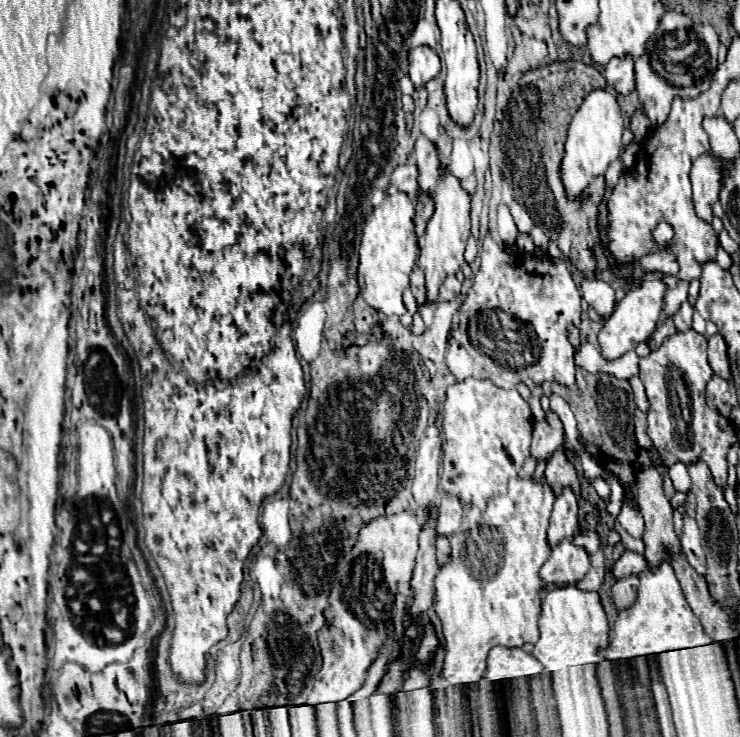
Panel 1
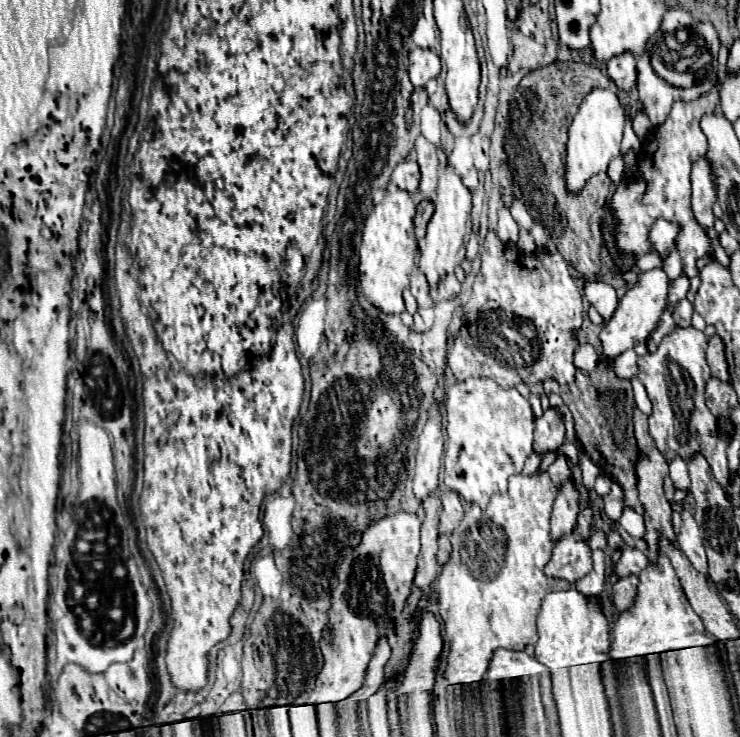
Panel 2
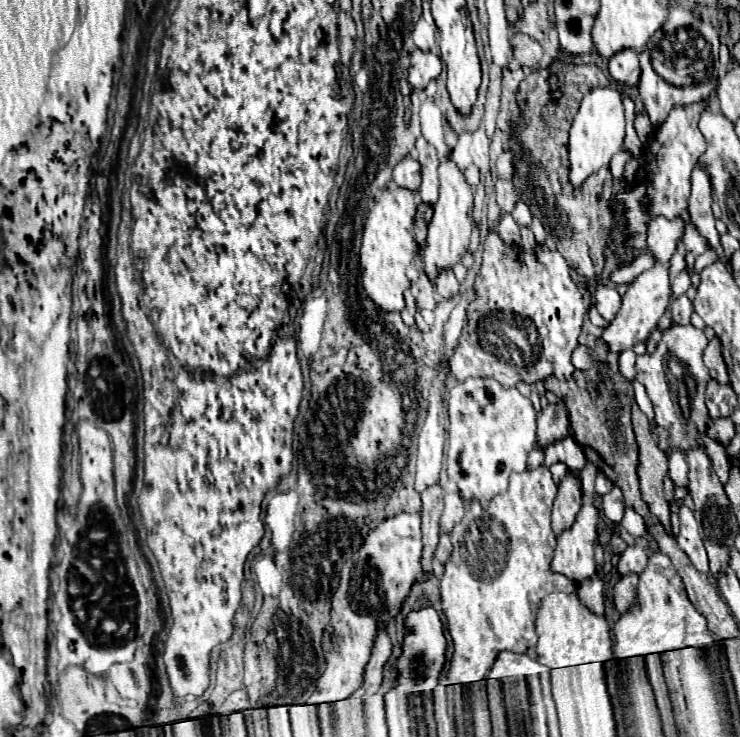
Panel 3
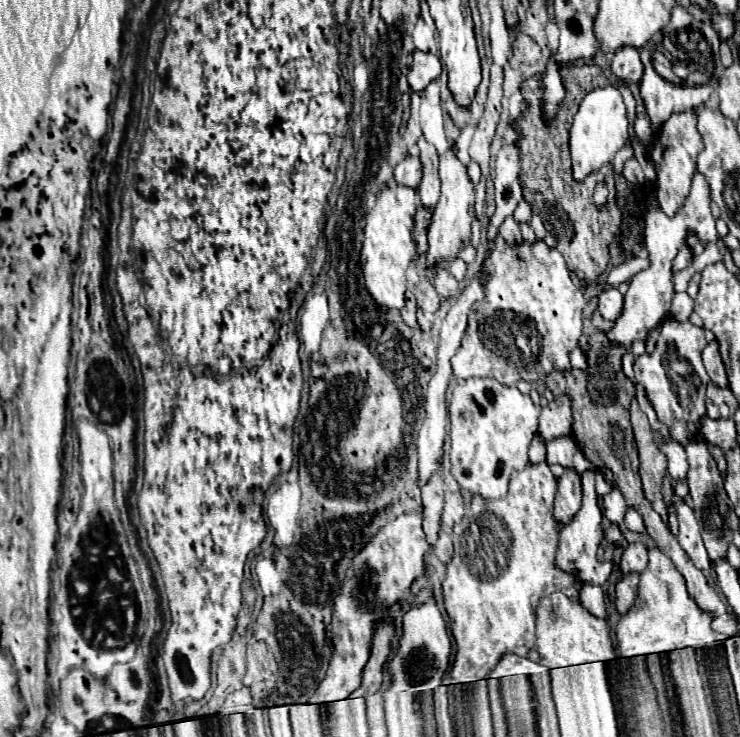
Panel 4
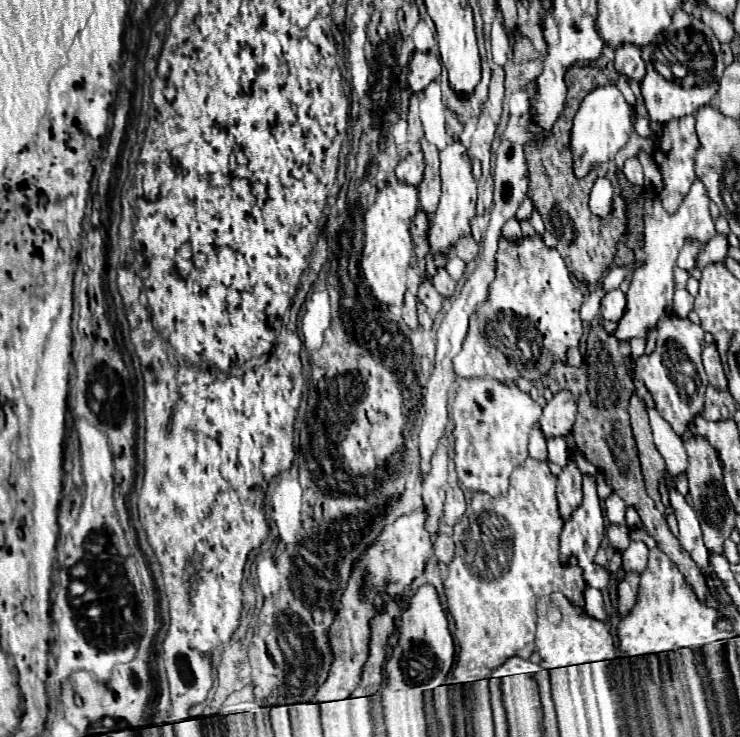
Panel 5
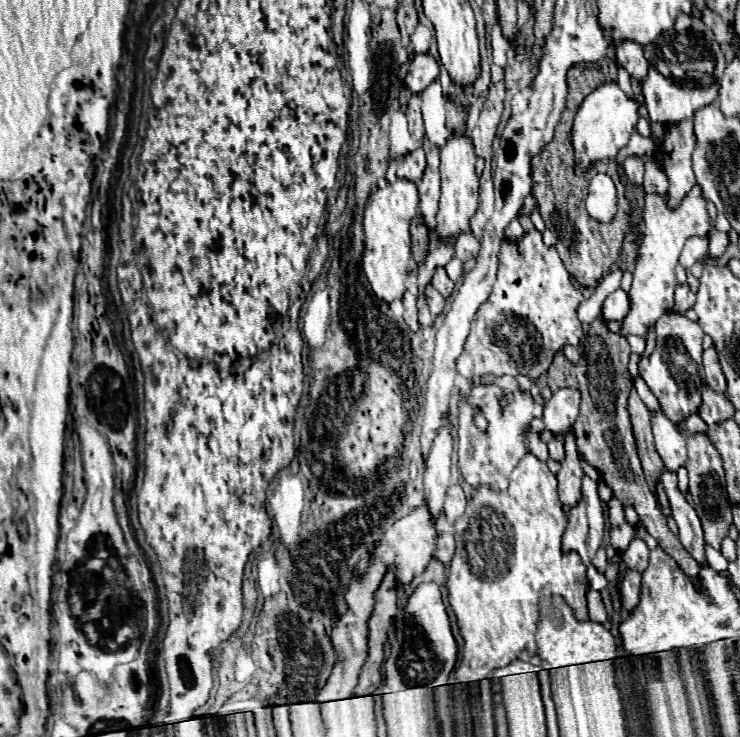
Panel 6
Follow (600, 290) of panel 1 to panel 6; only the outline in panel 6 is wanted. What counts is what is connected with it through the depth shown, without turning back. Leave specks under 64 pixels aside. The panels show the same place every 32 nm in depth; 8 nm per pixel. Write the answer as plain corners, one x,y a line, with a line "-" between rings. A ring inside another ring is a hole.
618,288
616,292
608,294
608,298
602,304
602,316
604,320
622,320
628,314
628,292

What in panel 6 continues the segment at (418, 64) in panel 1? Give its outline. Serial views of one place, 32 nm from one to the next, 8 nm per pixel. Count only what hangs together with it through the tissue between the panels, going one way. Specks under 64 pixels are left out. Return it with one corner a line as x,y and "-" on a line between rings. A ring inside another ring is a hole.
416,54
410,62
410,70
406,76
406,86
418,94
422,92
430,82
434,82
440,74
440,66
434,56
430,54

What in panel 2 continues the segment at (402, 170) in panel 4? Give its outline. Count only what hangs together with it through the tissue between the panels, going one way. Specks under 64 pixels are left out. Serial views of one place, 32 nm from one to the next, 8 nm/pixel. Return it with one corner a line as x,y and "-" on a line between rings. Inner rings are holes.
412,160
400,162
392,172
392,182
400,190
406,190
408,194
416,194
418,184
420,184
420,168
418,168
418,164
412,162

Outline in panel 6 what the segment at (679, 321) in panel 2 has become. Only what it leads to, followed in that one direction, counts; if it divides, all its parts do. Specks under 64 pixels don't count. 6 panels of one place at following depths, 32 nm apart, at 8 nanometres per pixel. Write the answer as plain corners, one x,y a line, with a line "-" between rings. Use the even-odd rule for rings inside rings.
682,284
682,286
676,286
676,296
674,296
674,300
676,300
676,304
674,304
674,312
678,312
678,314
684,316
686,310
694,306
696,296
694,296
694,292
690,292
688,284

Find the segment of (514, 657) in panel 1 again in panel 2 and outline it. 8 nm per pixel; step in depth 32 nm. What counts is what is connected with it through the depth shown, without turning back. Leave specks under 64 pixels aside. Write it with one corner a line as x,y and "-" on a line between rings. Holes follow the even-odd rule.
496,648
490,658
490,666
486,672
488,680
512,680
524,676
536,676
546,672
546,668
526,652

